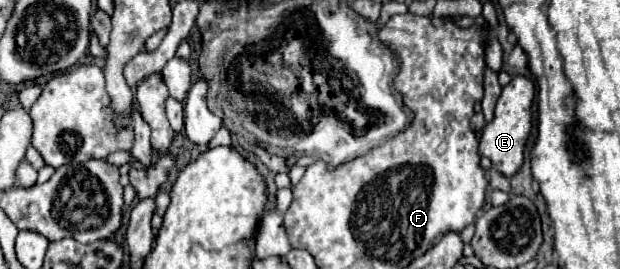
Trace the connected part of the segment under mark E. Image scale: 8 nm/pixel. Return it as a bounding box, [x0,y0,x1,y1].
[479,75,535,177]

